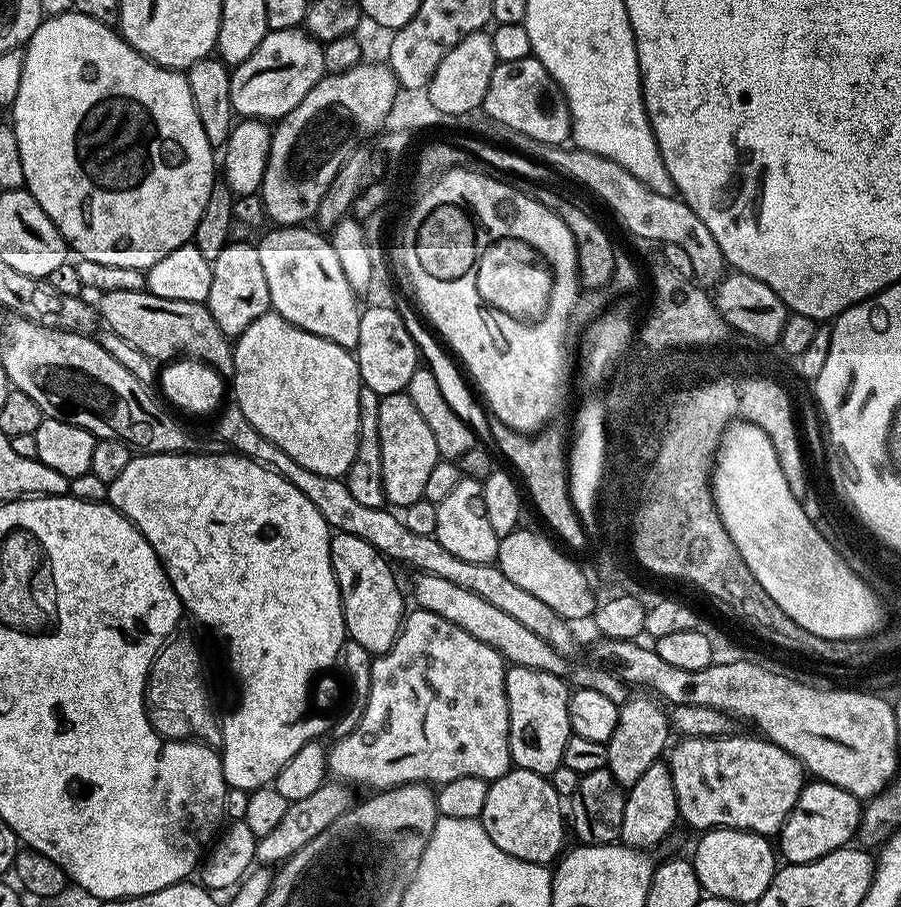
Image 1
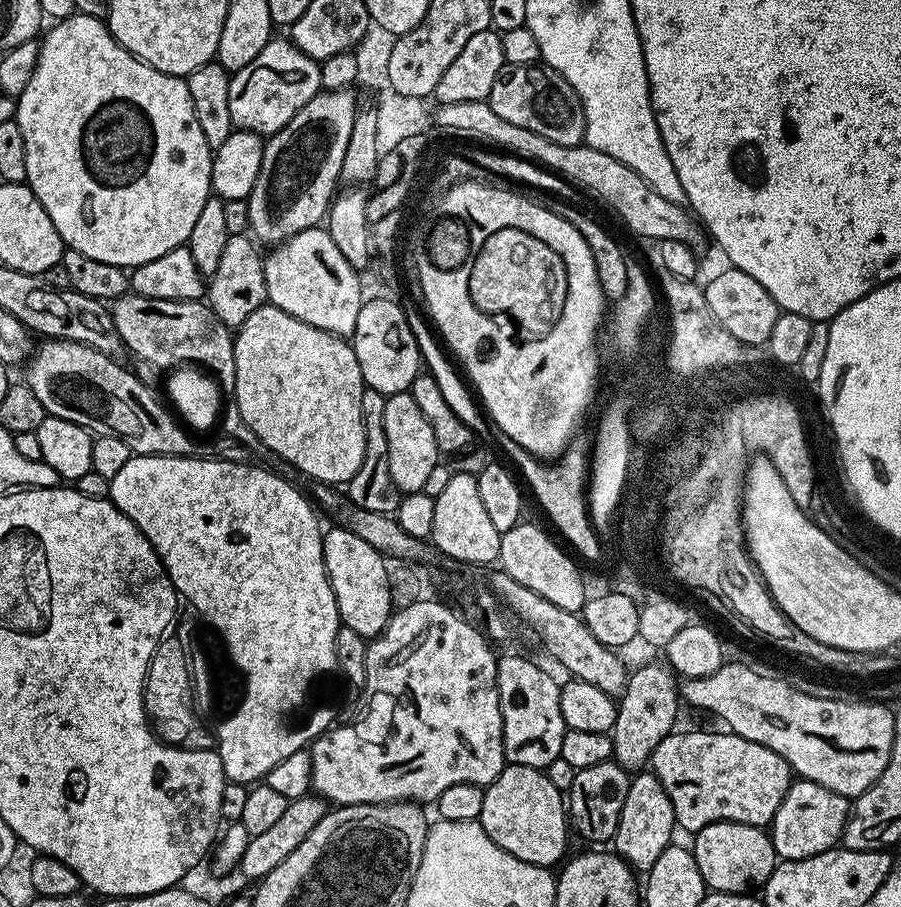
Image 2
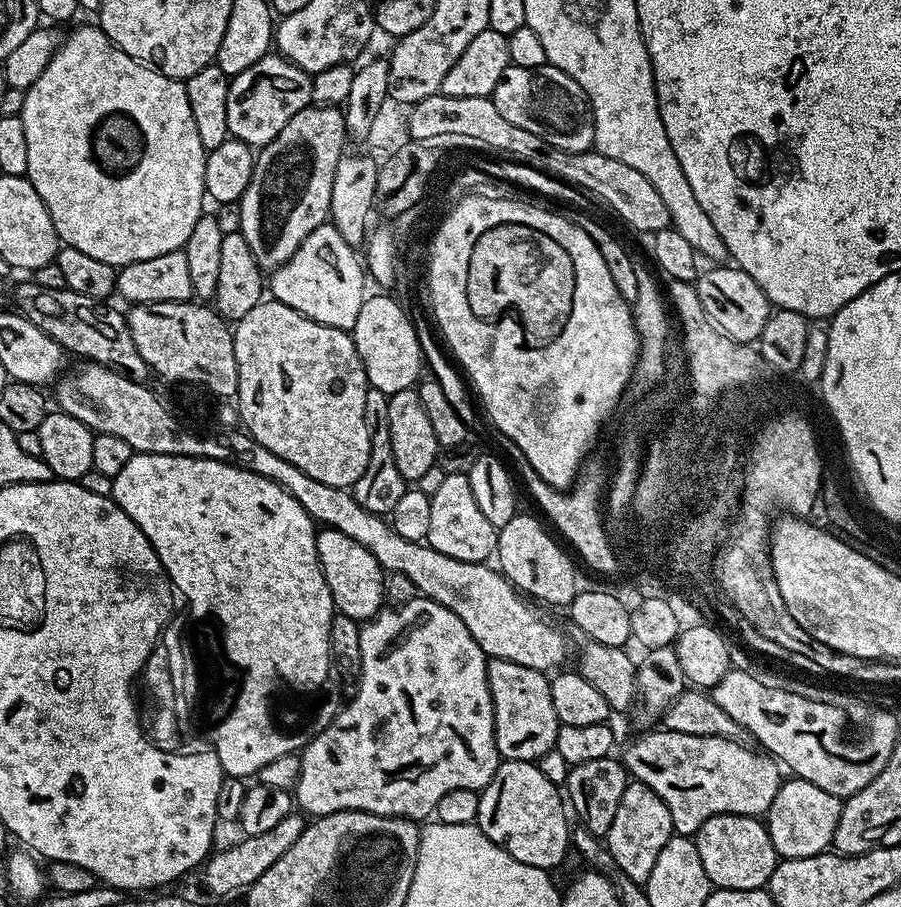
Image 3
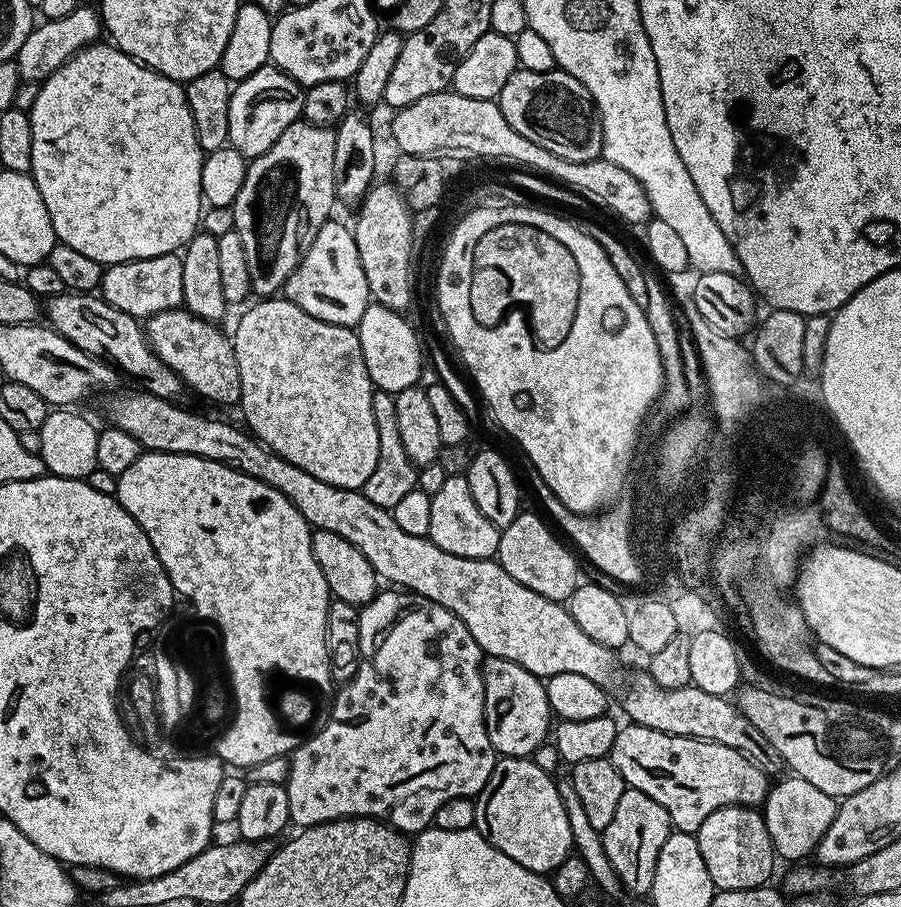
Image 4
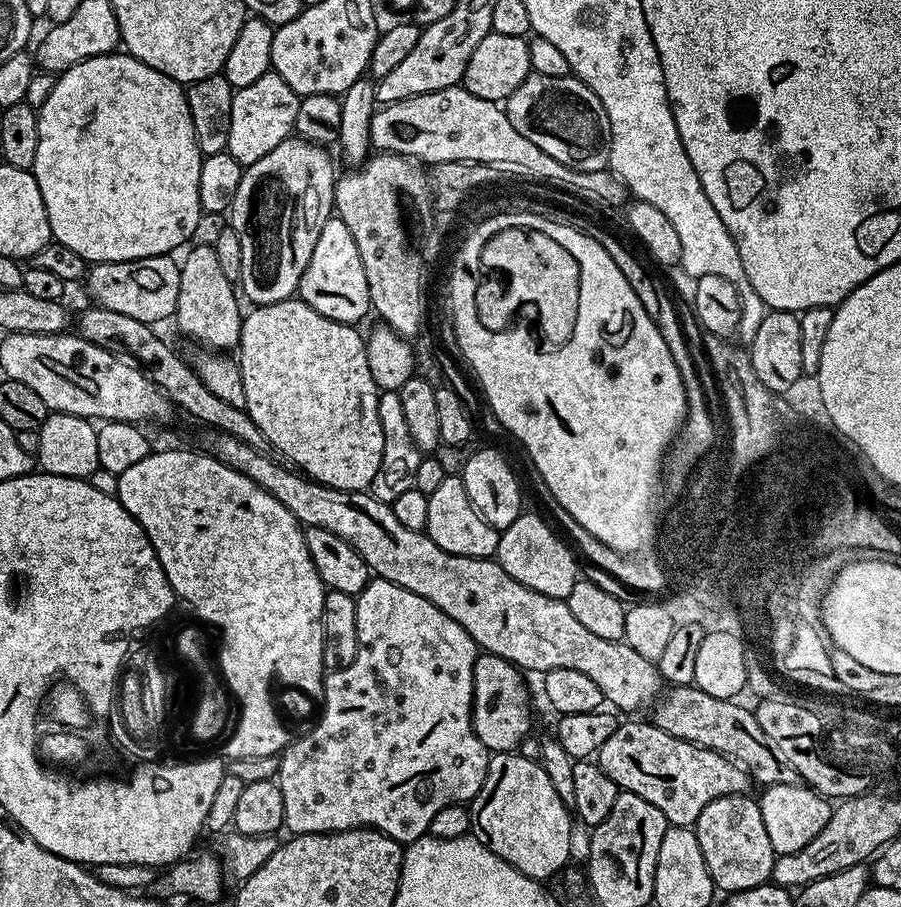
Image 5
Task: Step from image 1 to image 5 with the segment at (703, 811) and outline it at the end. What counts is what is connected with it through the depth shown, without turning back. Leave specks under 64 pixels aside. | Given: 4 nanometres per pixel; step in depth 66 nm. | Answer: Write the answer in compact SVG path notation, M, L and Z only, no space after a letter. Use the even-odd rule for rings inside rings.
M636 718L629 724L617 723L614 734L602 742L598 763L621 792L646 798L668 819L672 826L695 825L698 814L714 802L714 798L739 796L749 791L750 777L741 765L709 748L674 738L656 724L639 724Z

